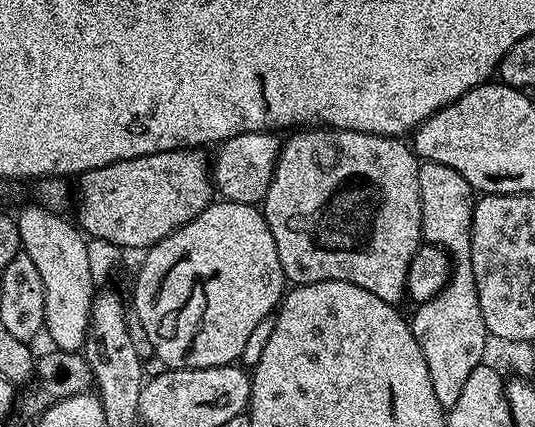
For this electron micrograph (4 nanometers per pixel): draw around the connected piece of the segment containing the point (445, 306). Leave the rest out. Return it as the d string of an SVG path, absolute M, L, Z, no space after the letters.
M425 162L421 164L419 170L419 198L421 199L421 234L428 243L445 249L449 259L453 261L453 273L447 282L447 286L443 286L443 290L439 290L439 294L435 294L435 298L428 300L426 304L416 305L417 313L411 316L411 327L415 334L415 342L419 342L419 346L423 350L423 358L427 362L427 370L431 374L431 386L435 390L435 398L439 398L439 402L447 410L451 406L455 406L455 402L459 402L459 394L463 390L467 378L471 375L471 370L475 370L475 366L479 366L486 359L485 356L485 340L487 341L487 333L485 331L485 323L483 322L483 310L479 310L479 290L475 286L475 270L471 266L471 234L473 233L473 205L475 203L475 190L467 182L467 178L463 178L463 174L459 174L459 170L451 170L451 166L443 166L439 162Z

